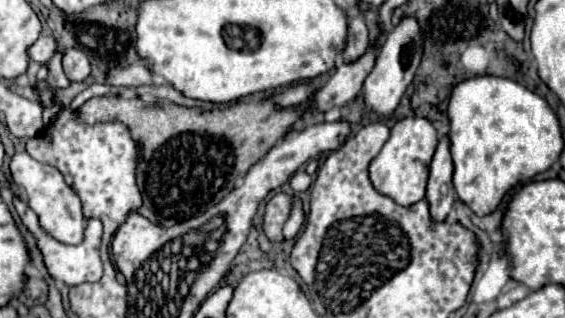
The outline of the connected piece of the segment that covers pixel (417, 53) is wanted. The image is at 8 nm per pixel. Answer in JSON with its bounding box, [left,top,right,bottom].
[364,18,422,116]

